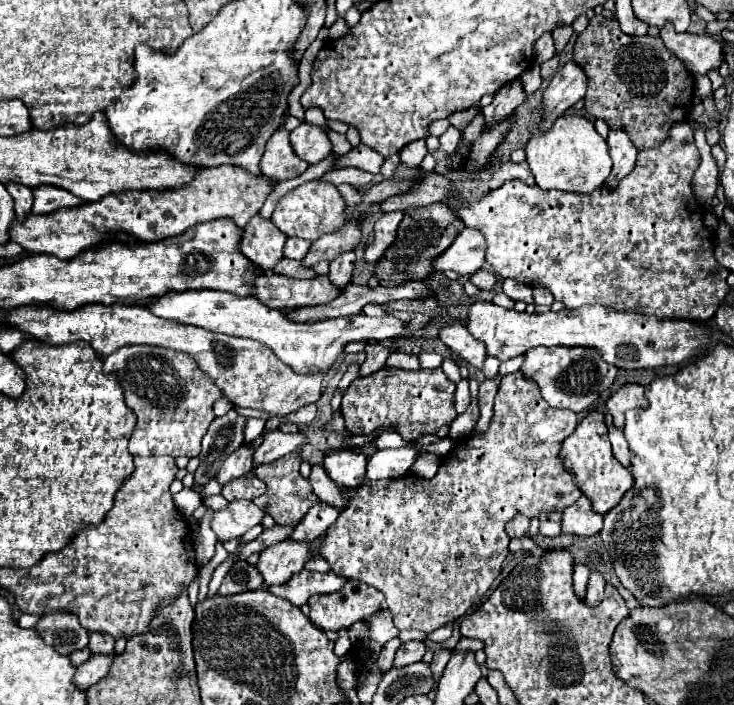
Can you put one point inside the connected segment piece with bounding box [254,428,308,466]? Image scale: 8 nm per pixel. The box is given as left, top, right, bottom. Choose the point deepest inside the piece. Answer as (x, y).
(276, 444)

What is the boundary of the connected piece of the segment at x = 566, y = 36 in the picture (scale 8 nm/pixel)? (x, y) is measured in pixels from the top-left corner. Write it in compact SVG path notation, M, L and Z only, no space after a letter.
M562 26L552 31L552 37L557 53L560 53L565 48L573 33L574 30L571 26Z

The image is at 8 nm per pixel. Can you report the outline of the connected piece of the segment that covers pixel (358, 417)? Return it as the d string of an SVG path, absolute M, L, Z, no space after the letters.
M382 368L366 378L354 380L342 398L340 410L352 434L372 434L380 428L394 428L404 440L416 440L424 434L436 434L458 416L454 392L456 384L450 382L442 370L404 372Z

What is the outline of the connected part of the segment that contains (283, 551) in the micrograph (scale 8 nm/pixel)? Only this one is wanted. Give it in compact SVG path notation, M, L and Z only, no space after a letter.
M284 540L262 550L256 570L262 574L264 586L286 584L296 572L300 572L310 558L310 546L312 544Z

